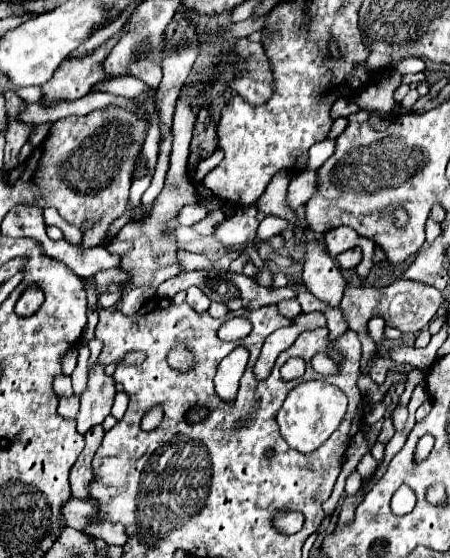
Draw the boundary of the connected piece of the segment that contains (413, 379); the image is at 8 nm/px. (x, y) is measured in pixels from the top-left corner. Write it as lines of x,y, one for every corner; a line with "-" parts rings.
415,370
407,374
407,380
405,382
405,391
404,393
402,393
402,397
400,397
400,403
398,403
398,405
408,405
408,401
410,401
414,388
423,379
424,379
424,376
418,370

